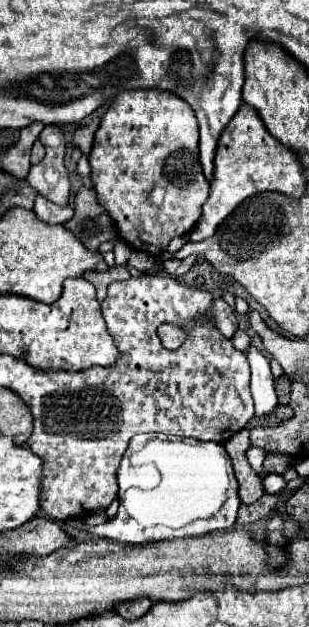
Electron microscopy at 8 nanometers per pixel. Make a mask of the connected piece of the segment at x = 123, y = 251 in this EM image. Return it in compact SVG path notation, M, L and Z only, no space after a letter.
M118 239L113 249L115 263L118 266L125 266L130 257L130 246L122 239Z

